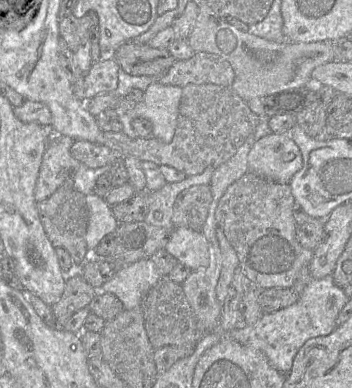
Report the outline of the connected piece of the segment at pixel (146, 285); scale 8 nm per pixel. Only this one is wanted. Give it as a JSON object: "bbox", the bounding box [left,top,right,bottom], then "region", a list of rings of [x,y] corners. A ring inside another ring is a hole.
{"bbox":[96,259,162,310],"region":[[[142,259],[118,268],[114,276],[101,287],[96,295],[111,293],[120,299],[126,310],[140,307],[146,293],[162,277],[152,259]]]}

